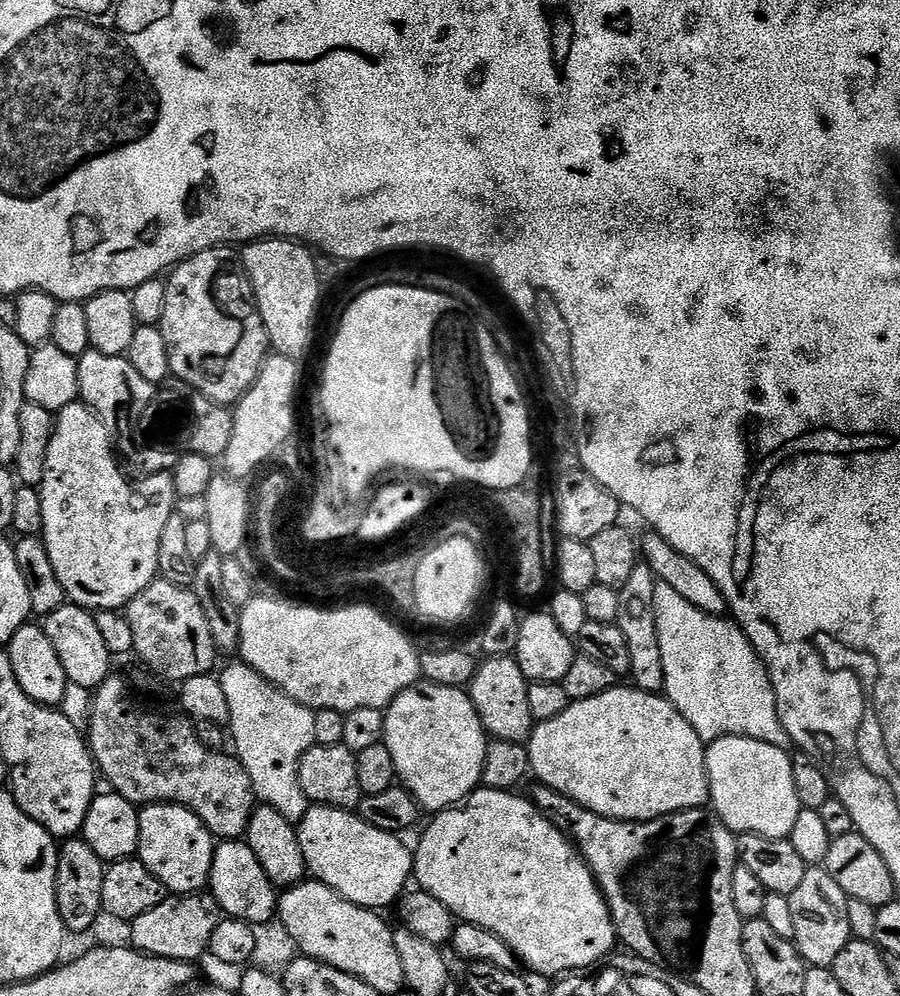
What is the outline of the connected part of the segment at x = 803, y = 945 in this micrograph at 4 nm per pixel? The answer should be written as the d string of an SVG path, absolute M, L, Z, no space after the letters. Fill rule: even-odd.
M822 866L809 867L806 878L802 878L798 890L787 896L794 917L794 943L805 964L813 968L831 968L834 958L853 939L848 913L848 895L830 878Z

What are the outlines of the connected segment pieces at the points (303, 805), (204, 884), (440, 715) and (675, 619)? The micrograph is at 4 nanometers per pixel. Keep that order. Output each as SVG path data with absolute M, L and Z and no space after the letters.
M235 662L225 672L219 673L222 682L222 690L226 693L226 703L230 706L230 718L227 727L230 729L230 744L233 744L234 755L240 761L241 766L250 774L254 794L261 805L278 810L282 818L299 822L309 810L310 802L306 794L302 794L302 786L298 782L298 766L302 754L310 750L316 743L314 738L314 718L316 712L306 705L300 704L294 698L290 698L280 688L276 688L258 670L254 670L249 664Z
M146 804L139 809L140 851L138 859L162 882L169 893L178 896L200 894L209 887L217 841L207 826L181 804Z
M427 682L407 688L384 712L382 743L394 757L399 783L425 813L455 808L481 787L490 740L467 691Z
M657 583L654 590L654 610L658 626L658 646L662 646L662 670L664 671L663 695L690 722L690 726L705 742L721 740L727 736L745 736L770 746L785 750L793 747L778 718L778 706L774 686L768 677L768 667L759 654L752 648L748 635L739 624L724 616L711 616L686 602L670 586Z

